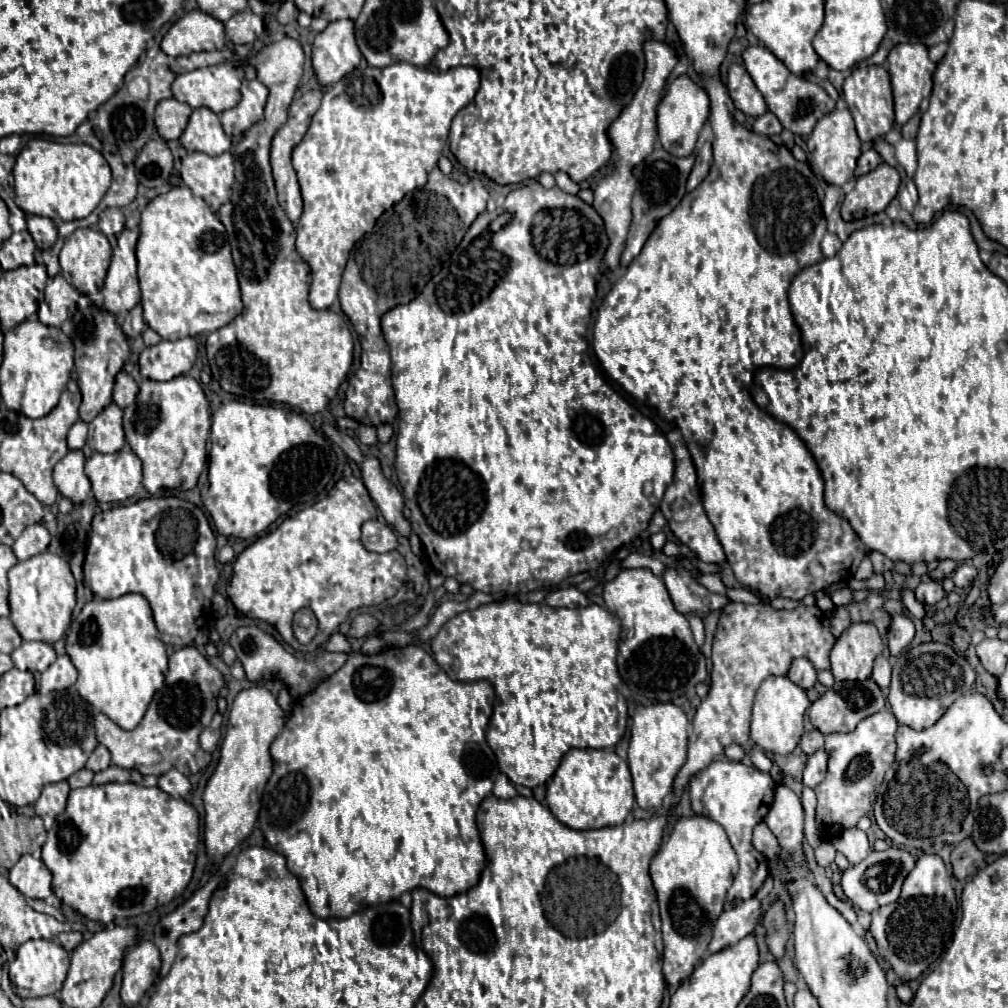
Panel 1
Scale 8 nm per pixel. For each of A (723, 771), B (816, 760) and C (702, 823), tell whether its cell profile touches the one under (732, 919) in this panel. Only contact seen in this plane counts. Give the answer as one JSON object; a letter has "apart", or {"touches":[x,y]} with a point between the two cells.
{"A":{"touches":[742,900]},"B":"apart","C":{"touches":[712,929]}}

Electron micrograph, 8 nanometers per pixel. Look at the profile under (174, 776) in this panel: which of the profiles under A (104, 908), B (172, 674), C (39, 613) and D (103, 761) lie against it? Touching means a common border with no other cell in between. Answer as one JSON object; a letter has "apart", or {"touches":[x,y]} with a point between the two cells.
{"A":{"touches":[170,794]},"B":{"touches":[179,771]},"C":"apart","D":"apart"}

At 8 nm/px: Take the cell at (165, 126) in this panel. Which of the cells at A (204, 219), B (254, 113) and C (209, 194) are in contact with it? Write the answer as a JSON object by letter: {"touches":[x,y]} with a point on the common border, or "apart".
{"A":"apart","B":"apart","C":"apart"}

